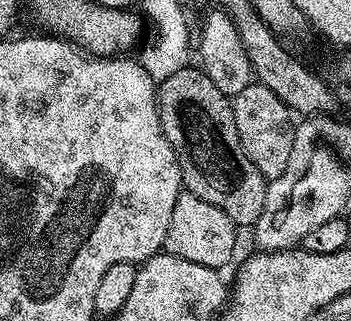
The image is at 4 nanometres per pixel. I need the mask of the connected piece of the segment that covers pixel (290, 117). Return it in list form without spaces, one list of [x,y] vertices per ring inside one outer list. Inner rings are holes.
[[[259,81],[246,85],[242,93],[231,96],[231,101],[234,121],[238,125],[238,137],[242,141],[244,152],[254,160],[259,171],[283,172],[296,140],[298,126],[298,119],[292,108],[286,105],[286,101],[282,101],[282,97],[278,97],[278,93],[274,93],[274,89]]]

